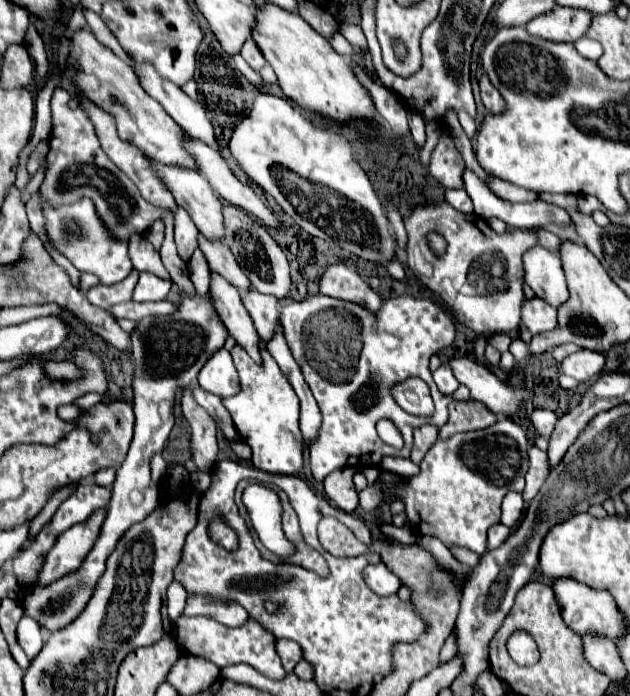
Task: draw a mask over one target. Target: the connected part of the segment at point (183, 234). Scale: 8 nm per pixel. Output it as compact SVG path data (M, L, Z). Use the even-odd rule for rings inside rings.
M179 208L175 216L175 244L183 262L189 262L193 252L197 250L197 234L199 230L189 218L189 214L183 208Z

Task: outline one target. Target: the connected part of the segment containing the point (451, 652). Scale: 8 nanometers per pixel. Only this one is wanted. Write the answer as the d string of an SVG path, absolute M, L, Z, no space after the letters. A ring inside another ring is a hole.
M451 636L451 638L443 644L443 648L441 648L441 654L439 654L439 664L449 662L449 658L453 658L453 656L455 656L455 652L457 652L457 648L455 648L455 638Z

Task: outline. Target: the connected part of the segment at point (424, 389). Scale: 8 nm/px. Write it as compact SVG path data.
M409 378L397 384L393 390L393 398L405 412L413 416L433 414L433 400L429 394L429 386L421 378Z

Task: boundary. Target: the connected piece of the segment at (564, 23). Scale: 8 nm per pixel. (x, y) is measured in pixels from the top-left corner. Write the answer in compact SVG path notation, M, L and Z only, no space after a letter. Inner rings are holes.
M557 6L557 10L551 10L533 18L525 26L525 30L549 42L575 42L587 32L589 24L591 24L591 14L587 10Z

